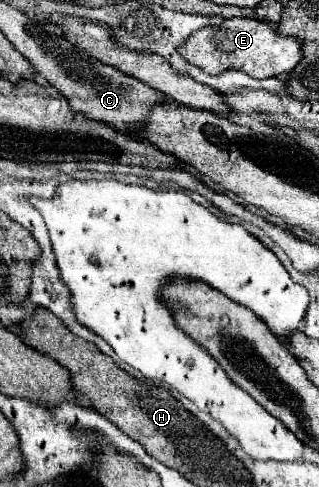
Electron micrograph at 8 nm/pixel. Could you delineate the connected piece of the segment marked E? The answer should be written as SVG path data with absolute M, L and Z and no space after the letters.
M233 17L221 23L221 27L205 27L191 33L181 45L181 57L191 65L197 65L205 73L223 73L225 69L237 69L255 79L277 77L289 73L301 61L301 43L295 37L277 35L269 23L245 17Z

